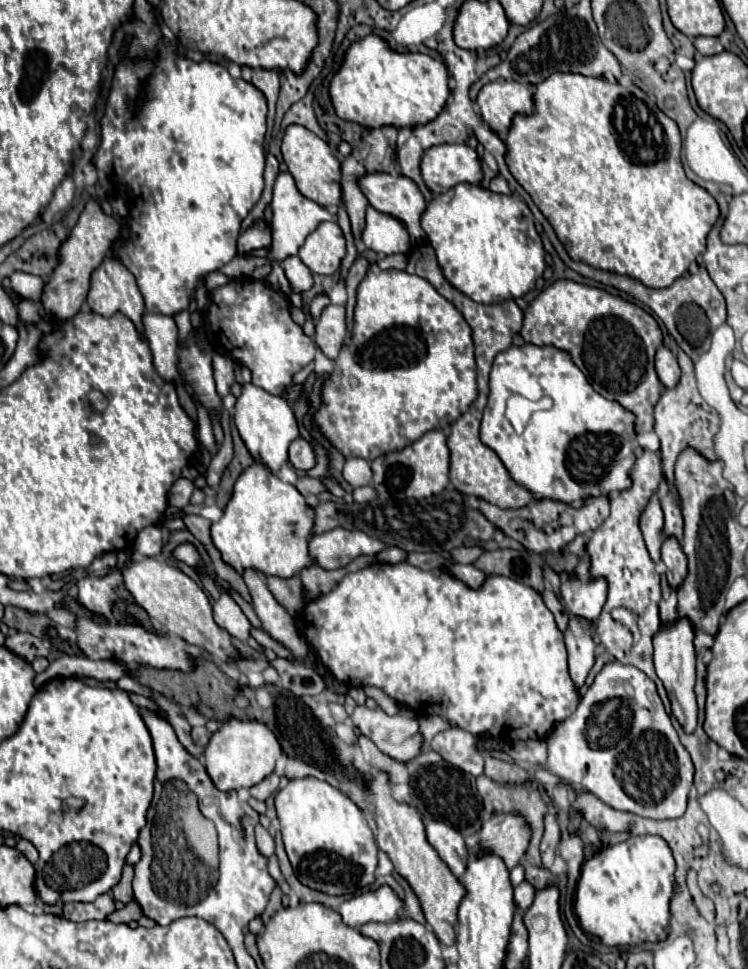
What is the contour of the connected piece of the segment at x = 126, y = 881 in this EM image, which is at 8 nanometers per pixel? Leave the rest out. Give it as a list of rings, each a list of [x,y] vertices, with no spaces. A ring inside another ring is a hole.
[[[126,865],[124,871],[122,871],[122,879],[120,879],[120,883],[112,889],[112,897],[114,897],[116,901],[124,903],[124,905],[128,905],[130,901],[134,901],[134,895],[132,895],[132,875],[134,875],[132,867]]]

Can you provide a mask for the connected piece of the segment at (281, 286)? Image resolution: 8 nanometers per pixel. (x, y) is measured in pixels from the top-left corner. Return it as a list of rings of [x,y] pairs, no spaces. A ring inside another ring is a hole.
[[[272,263],[272,273],[266,277],[266,281],[268,281],[274,289],[278,289],[278,291],[282,291],[282,293],[290,293],[290,287],[288,287],[288,281],[286,281],[286,277],[284,277],[284,271],[282,271],[282,265],[280,265],[280,263]]]

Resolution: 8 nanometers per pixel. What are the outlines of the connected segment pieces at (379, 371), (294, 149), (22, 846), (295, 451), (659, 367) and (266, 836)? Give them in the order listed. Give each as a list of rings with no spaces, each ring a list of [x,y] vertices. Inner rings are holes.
[[[368,271],[358,287],[352,341],[342,347],[334,365],[342,375],[324,385],[322,407],[314,419],[318,429],[346,457],[354,453],[372,461],[376,455],[392,451],[392,447],[414,443],[430,429],[448,429],[454,419],[468,411],[478,393],[474,347],[468,323],[426,279],[408,275],[406,271]],[[336,383],[342,385],[340,391],[334,389]]]
[[[290,125],[282,139],[282,157],[290,175],[296,181],[298,191],[322,207],[338,207],[342,203],[340,189],[340,159],[332,153],[330,145],[302,125]]]
[[[20,839],[20,841],[18,841],[18,845],[16,845],[16,849],[18,849],[18,851],[22,851],[22,853],[28,857],[28,861],[30,861],[30,863],[36,863],[36,859],[38,859],[38,851],[36,851],[36,847],[34,847],[30,841]]]
[[[298,437],[290,443],[288,447],[290,453],[290,463],[294,465],[294,469],[300,471],[310,471],[316,465],[316,455],[314,455],[314,447],[310,441],[306,441],[304,437]]]
[[[664,345],[658,347],[656,351],[656,373],[660,377],[660,381],[664,383],[664,387],[674,387],[680,379],[680,367],[678,361],[674,357],[674,353],[670,349],[666,349]]]
[[[256,825],[256,845],[260,855],[264,855],[266,859],[274,855],[274,839],[262,825]]]

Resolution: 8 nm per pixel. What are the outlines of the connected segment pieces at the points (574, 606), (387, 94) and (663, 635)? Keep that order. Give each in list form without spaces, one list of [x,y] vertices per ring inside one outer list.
[[[562,575],[562,599],[570,613],[570,617],[586,619],[592,627],[596,627],[598,615],[606,601],[606,583],[604,579],[596,581],[578,581],[572,575]]]
[[[368,35],[346,51],[342,69],[330,83],[330,97],[340,119],[362,127],[426,125],[436,119],[450,97],[448,69],[442,61],[422,53],[394,53],[380,37]]]
[[[678,619],[670,627],[662,627],[654,639],[654,667],[656,675],[664,683],[664,689],[668,693],[672,715],[678,719],[678,723],[684,727],[686,733],[694,733],[698,725],[698,705],[696,705],[696,669],[694,669],[694,629],[686,619]]]

